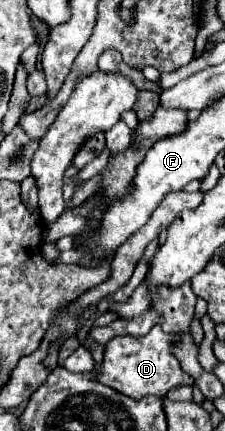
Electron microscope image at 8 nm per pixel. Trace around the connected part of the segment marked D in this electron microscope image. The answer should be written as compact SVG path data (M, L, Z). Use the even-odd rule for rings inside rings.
M155 325L145 337L115 337L105 345L103 363L99 365L97 381L127 395L133 399L141 399L145 395L161 395L179 385L193 385L193 379L181 371L179 361L171 355L169 343L175 341L175 335L167 335Z

